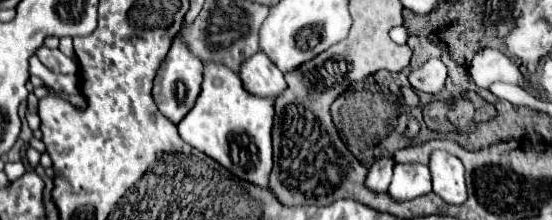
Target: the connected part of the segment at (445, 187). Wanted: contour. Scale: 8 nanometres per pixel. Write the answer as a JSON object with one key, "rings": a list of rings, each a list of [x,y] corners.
{"rings":[[[434,151],[429,161],[433,191],[449,204],[466,201],[467,187],[462,161],[446,151]]]}

